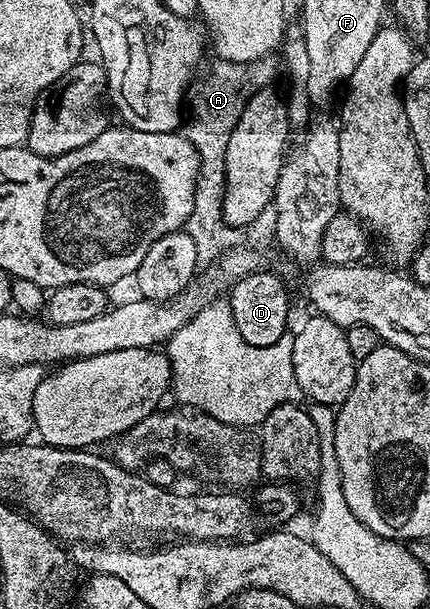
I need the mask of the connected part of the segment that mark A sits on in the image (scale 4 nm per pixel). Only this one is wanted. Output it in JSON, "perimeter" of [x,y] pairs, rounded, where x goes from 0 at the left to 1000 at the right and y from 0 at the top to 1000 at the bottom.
{"perimeter":[[[502,97],[500,105],[484,115],[481,122],[465,130],[451,130],[433,146],[433,166],[444,174],[444,197],[433,199],[426,210],[426,220],[453,240],[456,250],[465,259],[465,282],[458,287],[453,325],[449,327],[447,348],[437,355],[430,366],[428,379],[453,399],[456,430],[465,442],[484,442],[502,433],[516,420],[542,412],[560,399],[563,379],[535,368],[516,358],[516,332],[526,315],[526,256],[528,238],[537,227],[537,218],[556,197],[565,174],[593,156],[602,148],[628,143],[637,135],[644,122],[649,125],[653,108],[651,103],[614,105],[609,99],[565,102],[523,100]]]}

